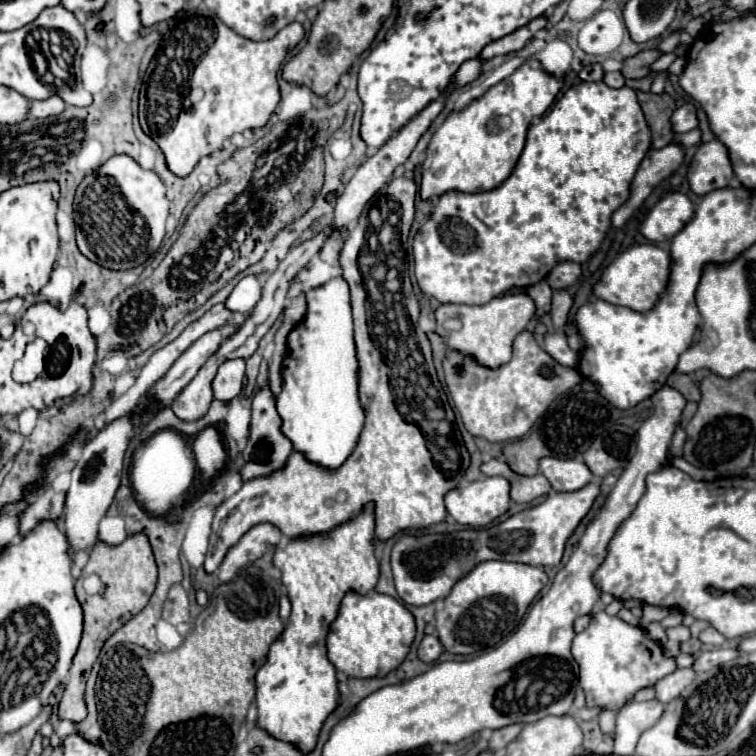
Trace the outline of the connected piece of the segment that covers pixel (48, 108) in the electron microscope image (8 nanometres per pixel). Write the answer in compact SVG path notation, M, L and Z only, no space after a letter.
M50 97L46 101L30 101L30 117L38 115L60 115L64 111L64 101L60 97Z

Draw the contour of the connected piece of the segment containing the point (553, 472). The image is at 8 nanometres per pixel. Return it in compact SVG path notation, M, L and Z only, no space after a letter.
M544 457L540 459L540 473L556 491L578 491L592 481L592 473L586 463L576 459Z

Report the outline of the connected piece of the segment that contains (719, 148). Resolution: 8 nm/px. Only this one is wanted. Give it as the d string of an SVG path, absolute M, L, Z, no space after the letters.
M720 141L702 143L696 151L690 169L688 169L688 183L696 195L706 195L714 189L726 187L734 177L728 149Z

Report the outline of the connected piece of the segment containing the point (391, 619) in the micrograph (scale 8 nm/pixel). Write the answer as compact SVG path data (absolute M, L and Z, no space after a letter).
M352 591L342 599L338 619L330 625L326 651L332 665L346 677L382 679L402 665L402 661L410 653L414 635L416 635L414 615L400 601L396 601L390 595L380 595L376 591L368 595Z

